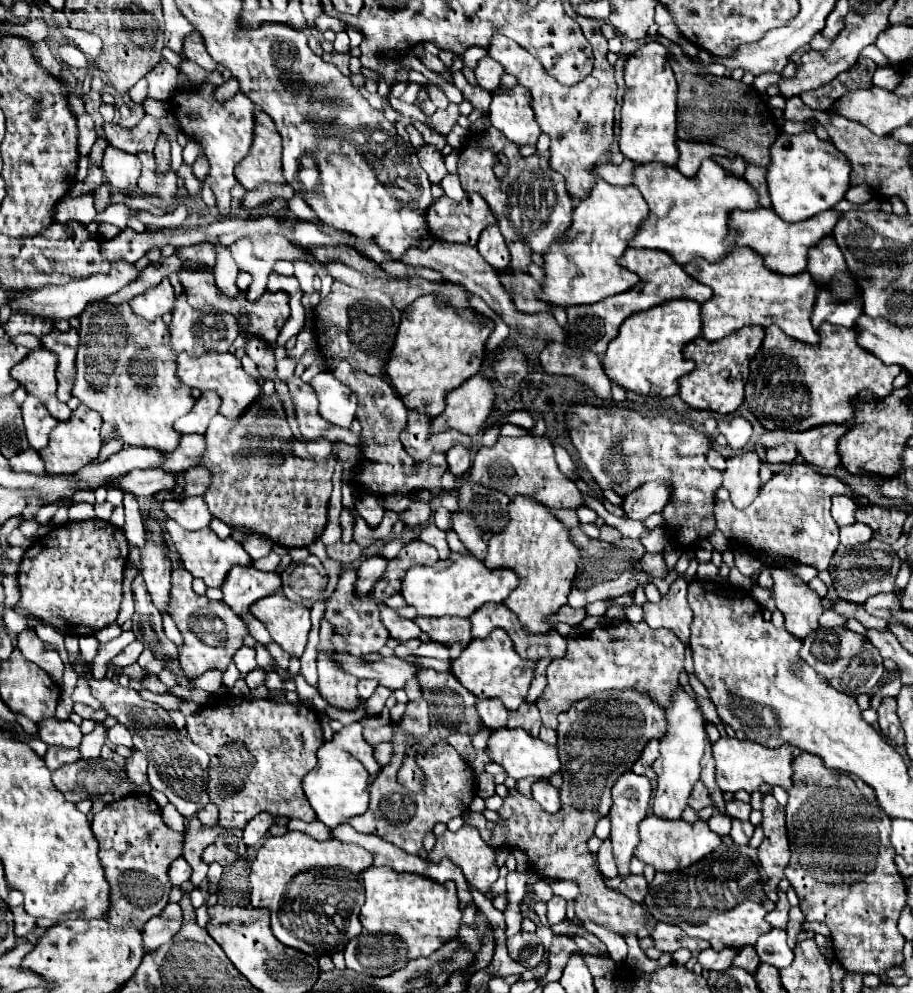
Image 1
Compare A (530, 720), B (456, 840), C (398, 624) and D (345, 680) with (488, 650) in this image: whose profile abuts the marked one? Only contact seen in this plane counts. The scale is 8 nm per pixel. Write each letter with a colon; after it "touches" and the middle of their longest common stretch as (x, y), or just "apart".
A: touches (518, 707)
B: apart
C: apart
D: apart

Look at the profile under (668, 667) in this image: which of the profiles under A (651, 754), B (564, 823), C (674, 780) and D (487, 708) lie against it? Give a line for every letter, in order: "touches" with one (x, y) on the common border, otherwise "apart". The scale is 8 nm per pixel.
A: apart
B: touches (609, 691)
C: touches (672, 699)
D: apart

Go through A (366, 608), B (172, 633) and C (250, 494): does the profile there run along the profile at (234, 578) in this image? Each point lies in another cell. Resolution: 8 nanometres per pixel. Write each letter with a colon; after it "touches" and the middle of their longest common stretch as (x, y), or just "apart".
A: apart
B: apart
C: apart

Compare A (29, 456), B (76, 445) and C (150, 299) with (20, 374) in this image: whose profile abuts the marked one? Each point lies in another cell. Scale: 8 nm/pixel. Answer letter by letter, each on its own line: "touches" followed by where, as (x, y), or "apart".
A: apart
B: touches (67, 418)
C: apart

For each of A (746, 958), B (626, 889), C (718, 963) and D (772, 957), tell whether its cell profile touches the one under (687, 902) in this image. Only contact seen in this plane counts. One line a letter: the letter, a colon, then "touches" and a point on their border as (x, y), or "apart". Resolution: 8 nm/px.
A: touches (744, 945)
B: touches (646, 893)
C: touches (722, 949)
D: touches (760, 935)

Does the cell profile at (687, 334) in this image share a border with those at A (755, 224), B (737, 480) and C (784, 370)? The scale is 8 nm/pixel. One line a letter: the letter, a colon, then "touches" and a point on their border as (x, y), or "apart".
A: apart
B: apart
C: apart

